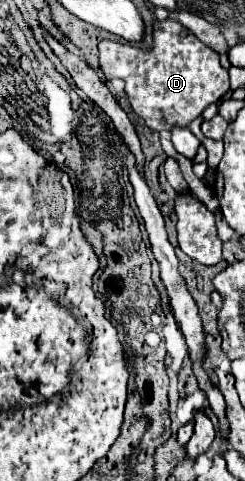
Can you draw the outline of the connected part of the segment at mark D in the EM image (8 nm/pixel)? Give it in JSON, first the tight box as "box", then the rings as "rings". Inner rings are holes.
{"box":[98,19,228,131],"rings":[[[172,19],[154,23],[154,47],[150,51],[116,41],[100,41],[98,49],[102,73],[108,79],[122,79],[126,83],[134,113],[154,131],[172,129],[174,125],[186,127],[228,91],[228,71],[222,69],[218,53],[202,45],[190,29]]]}

